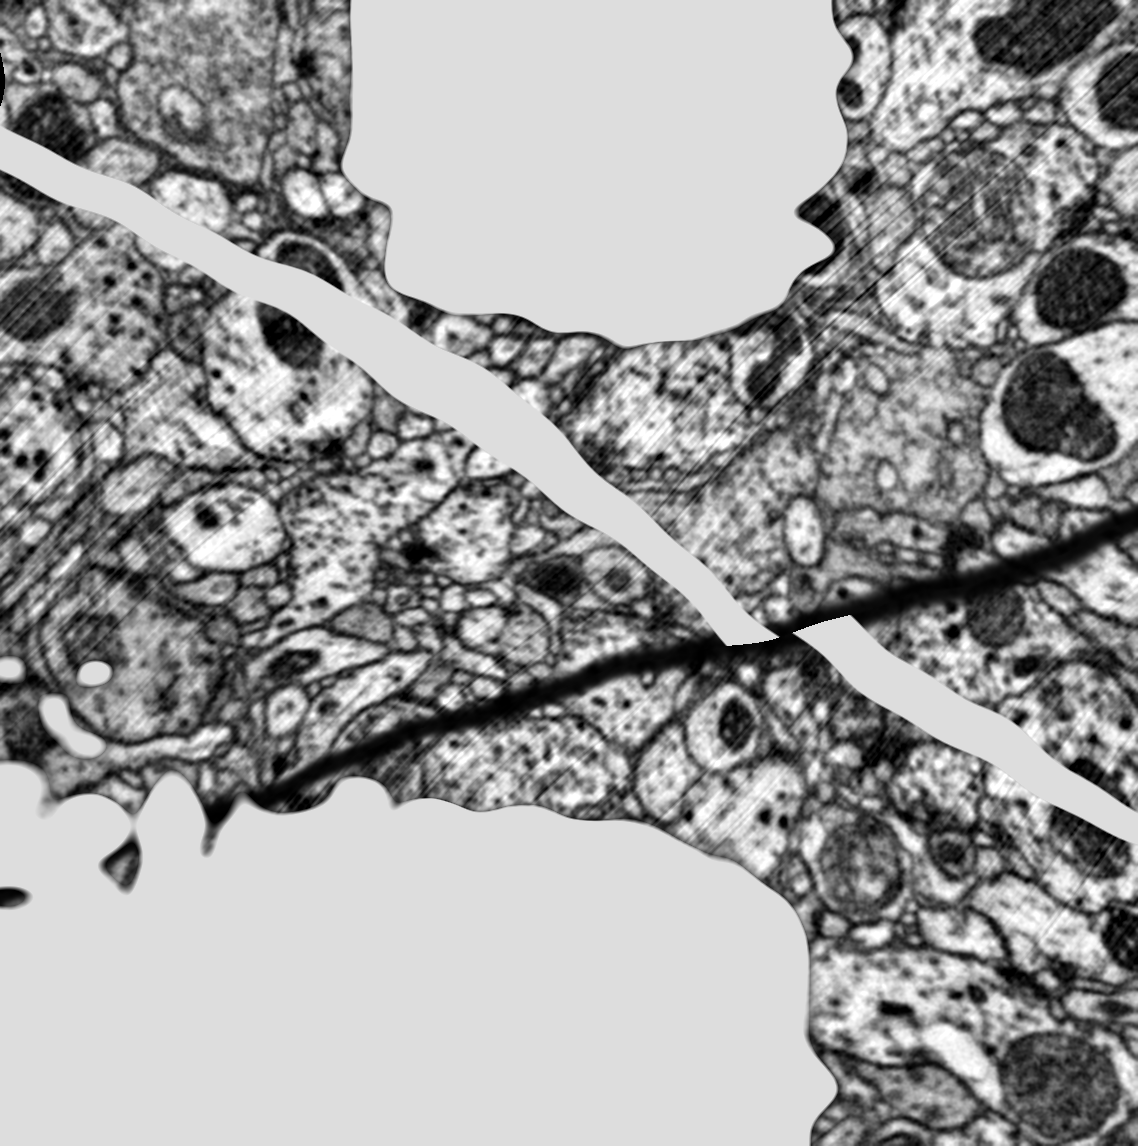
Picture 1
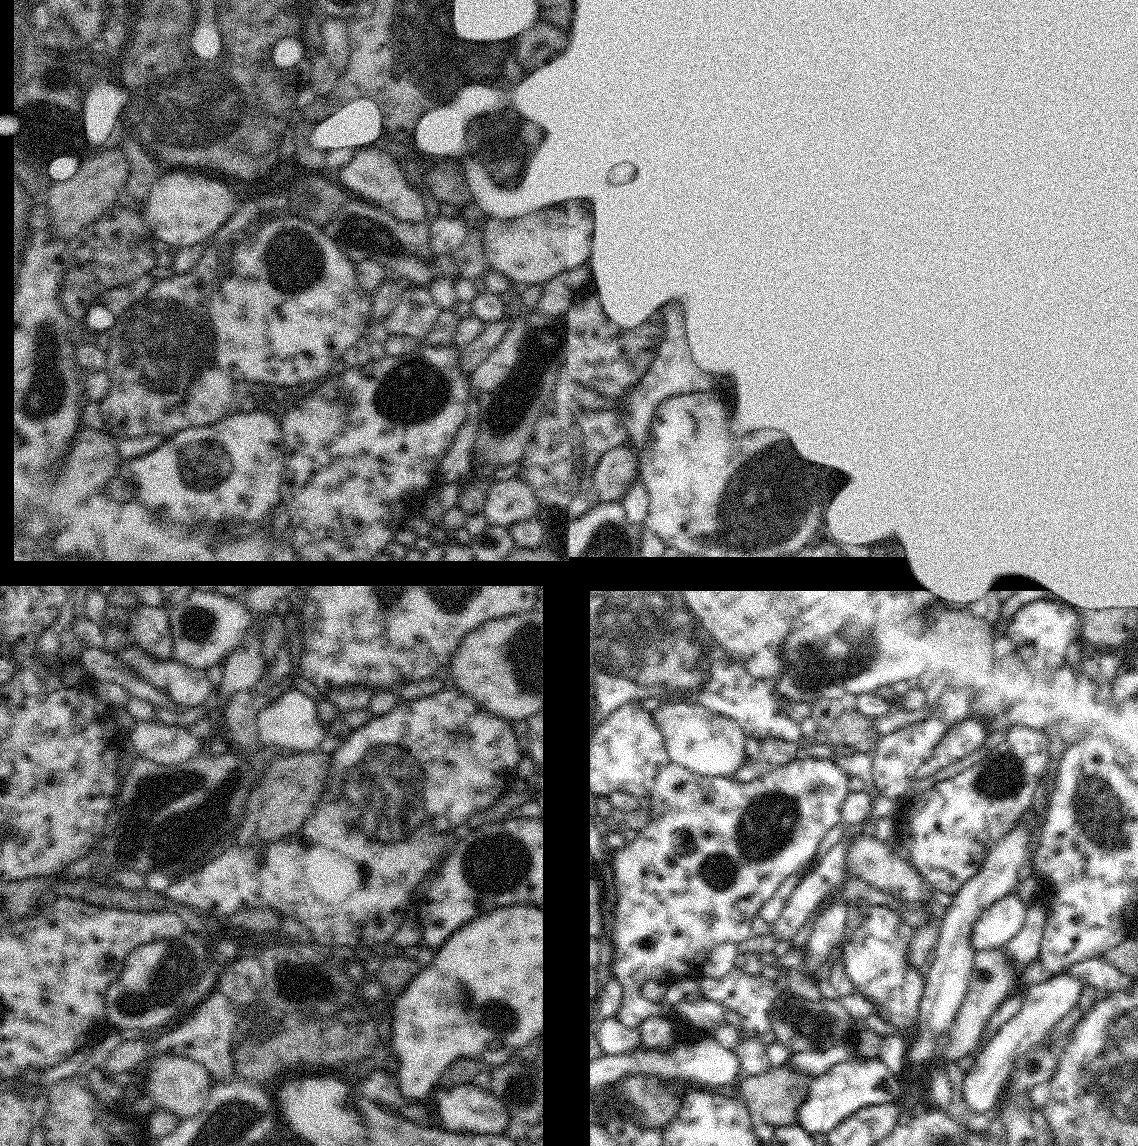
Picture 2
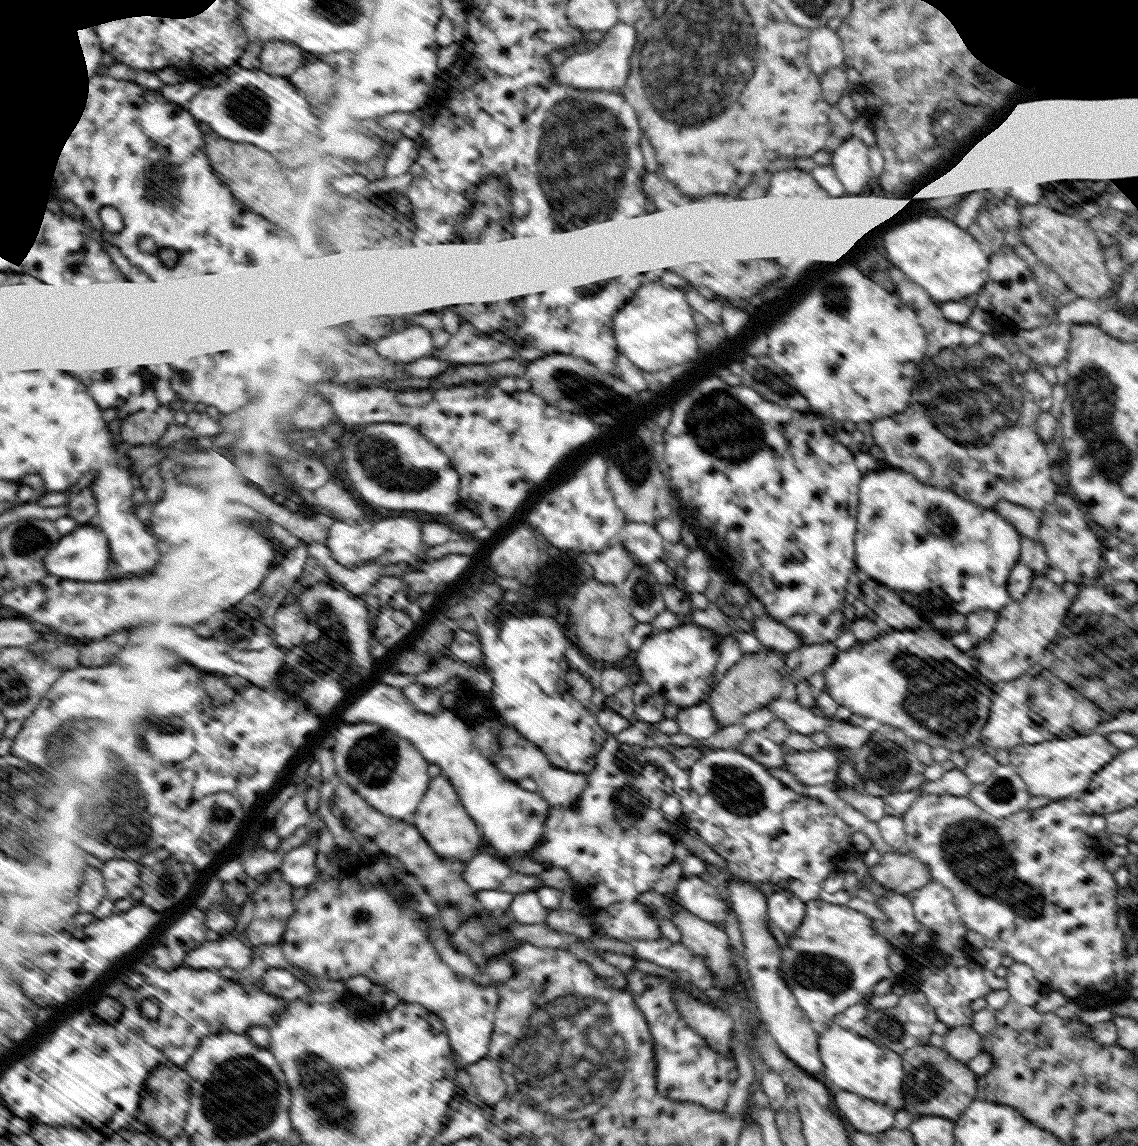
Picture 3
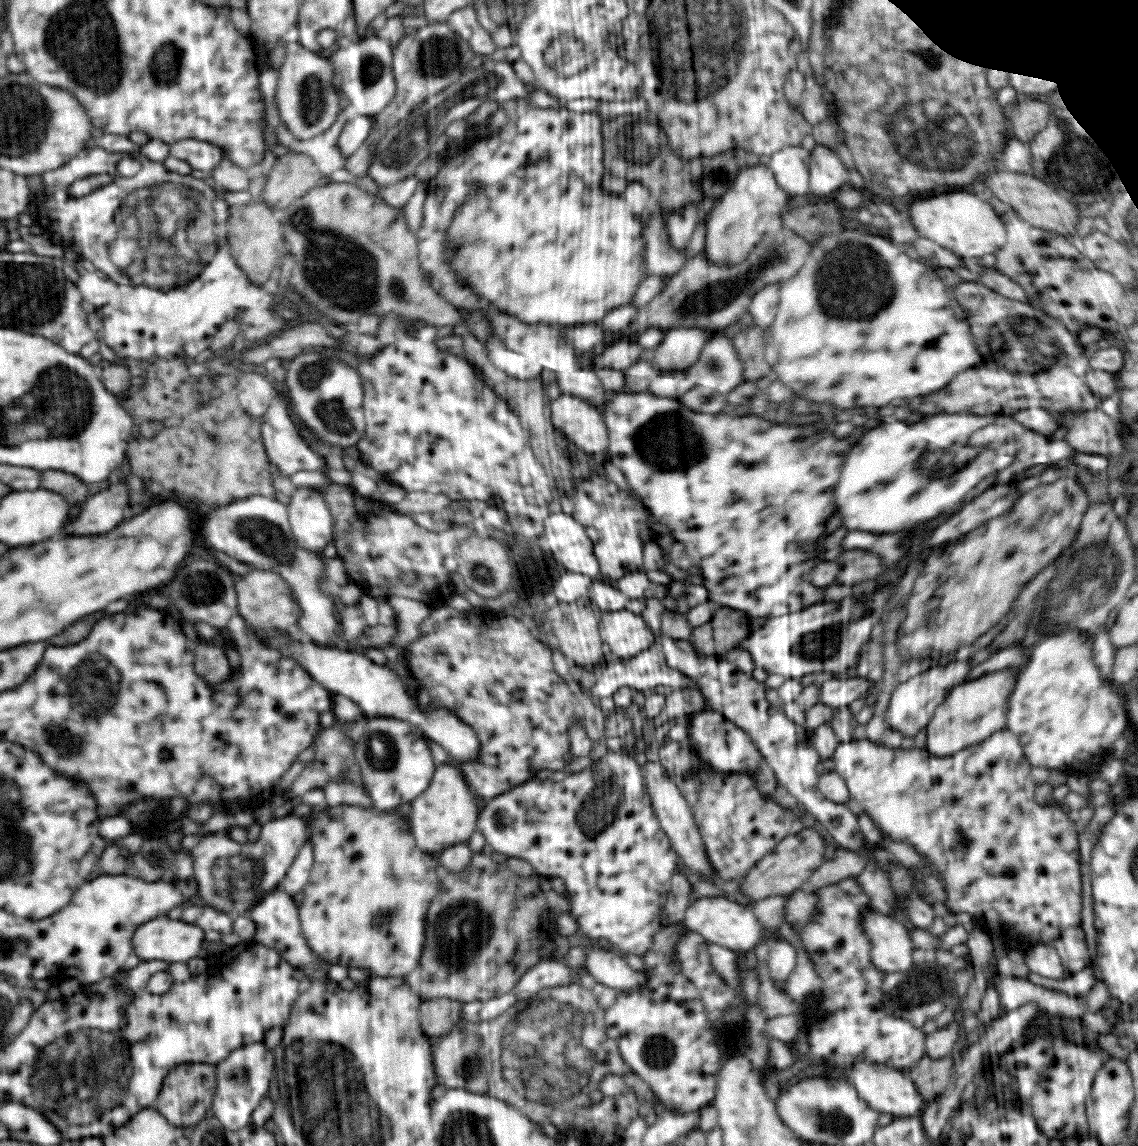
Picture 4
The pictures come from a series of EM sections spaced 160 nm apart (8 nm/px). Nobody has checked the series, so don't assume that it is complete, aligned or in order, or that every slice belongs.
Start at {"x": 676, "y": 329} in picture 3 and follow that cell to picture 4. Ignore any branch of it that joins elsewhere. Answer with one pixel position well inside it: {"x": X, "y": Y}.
{"x": 535, "y": 243}

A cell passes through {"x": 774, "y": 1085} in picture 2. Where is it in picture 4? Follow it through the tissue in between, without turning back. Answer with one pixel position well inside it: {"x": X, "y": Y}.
{"x": 930, "y": 1077}

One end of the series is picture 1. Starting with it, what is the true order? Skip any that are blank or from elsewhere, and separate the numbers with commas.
1, 4, 2, 3

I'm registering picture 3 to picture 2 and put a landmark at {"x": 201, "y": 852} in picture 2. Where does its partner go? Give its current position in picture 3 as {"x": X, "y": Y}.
{"x": 348, "y": 333}

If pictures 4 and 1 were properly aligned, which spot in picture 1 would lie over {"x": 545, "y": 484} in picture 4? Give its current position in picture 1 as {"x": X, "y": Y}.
{"x": 528, "y": 500}

